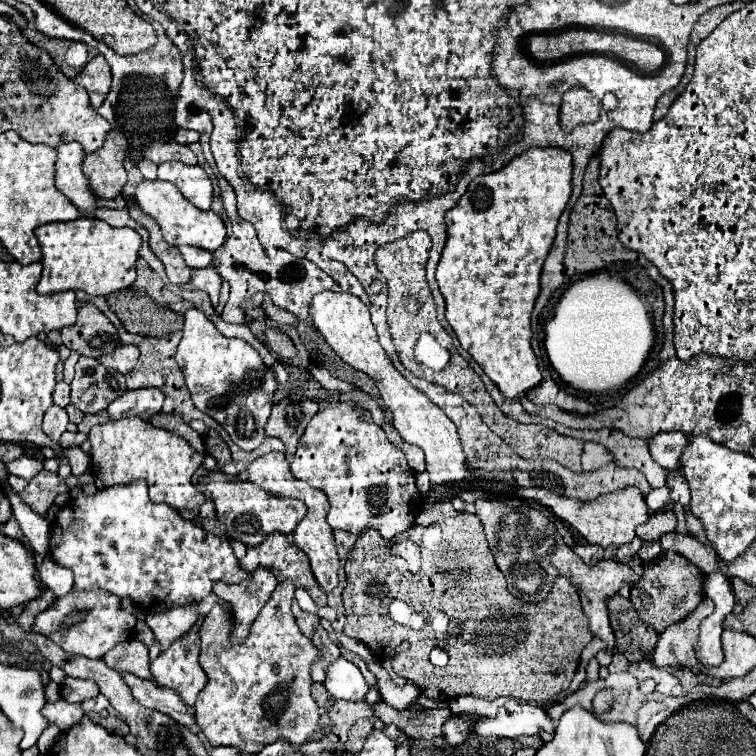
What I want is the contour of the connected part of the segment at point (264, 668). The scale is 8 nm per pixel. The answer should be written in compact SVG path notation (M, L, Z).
M283 580L273 590L269 602L261 608L257 620L251 624L249 636L235 644L233 642L233 630L237 626L231 612L227 612L221 604L215 604L209 616L203 618L201 624L201 658L199 664L205 670L209 682L201 690L195 702L195 718L205 734L205 738L213 746L235 746L239 752L257 754L263 746L275 742L275 740L289 740L293 746L301 746L315 738L317 722L321 718L319 706L315 704L311 696L311 664L319 658L319 650L315 644L299 630L295 616L291 612L295 586L291 580Z

